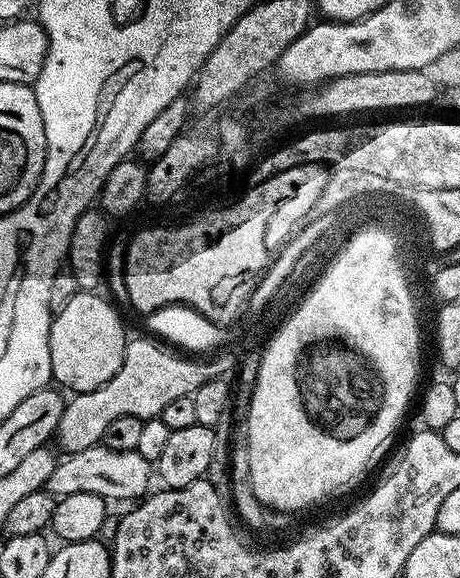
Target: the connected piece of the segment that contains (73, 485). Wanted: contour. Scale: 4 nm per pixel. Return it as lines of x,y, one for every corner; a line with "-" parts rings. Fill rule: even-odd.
97,445
55,467
48,477
45,488
53,496
77,493
92,495
100,505
103,502
111,502
113,494
115,496
137,494
152,476
154,476
152,465
148,464
137,452
118,455

